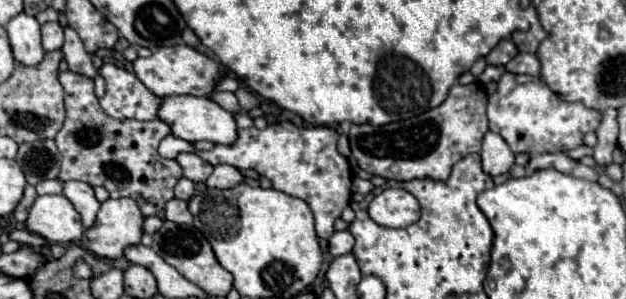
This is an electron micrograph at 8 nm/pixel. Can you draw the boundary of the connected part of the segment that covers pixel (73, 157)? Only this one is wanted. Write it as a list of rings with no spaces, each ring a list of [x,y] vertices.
[[[60,72],[64,88],[66,120],[56,134],[56,146],[62,154],[60,180],[80,180],[94,186],[104,186],[110,198],[130,196],[138,202],[144,216],[160,214],[168,200],[174,198],[174,186],[182,178],[182,168],[176,160],[164,160],[158,154],[160,140],[170,134],[170,126],[156,118],[150,122],[114,120],[100,110],[94,94],[92,78],[74,72]]]

